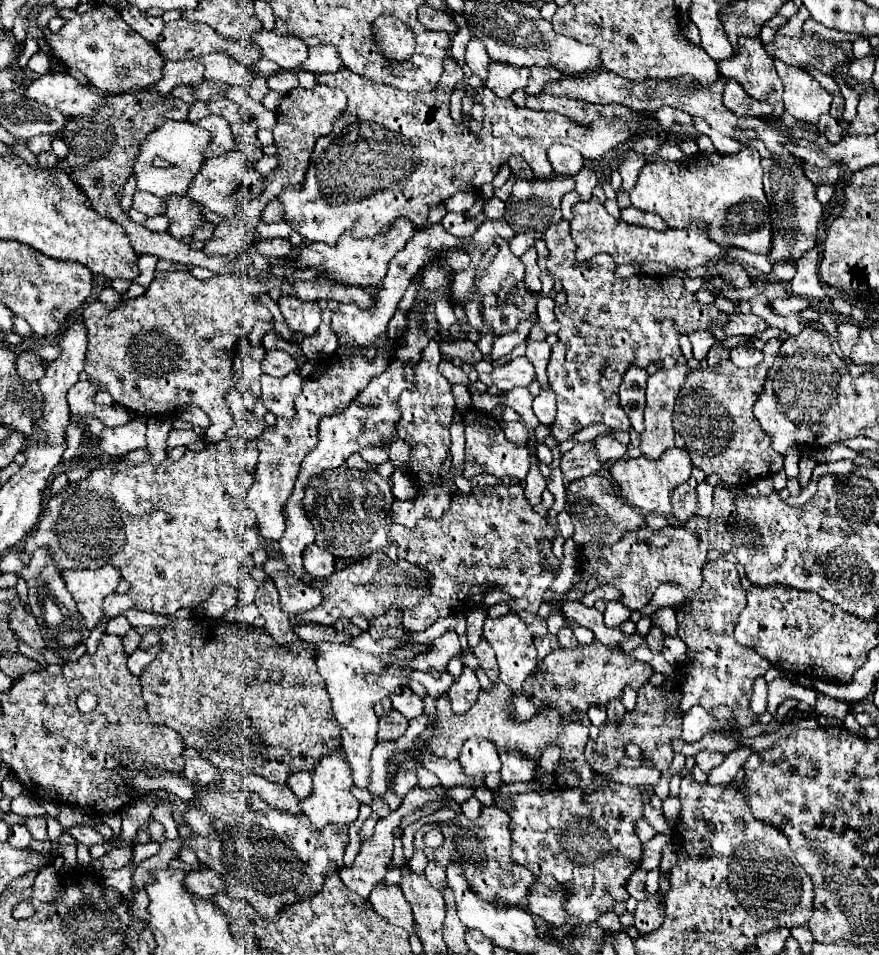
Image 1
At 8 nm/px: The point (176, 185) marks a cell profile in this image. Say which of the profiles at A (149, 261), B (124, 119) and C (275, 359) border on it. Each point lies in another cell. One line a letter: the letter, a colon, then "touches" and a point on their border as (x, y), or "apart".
A: apart
B: touches (149, 134)
C: apart

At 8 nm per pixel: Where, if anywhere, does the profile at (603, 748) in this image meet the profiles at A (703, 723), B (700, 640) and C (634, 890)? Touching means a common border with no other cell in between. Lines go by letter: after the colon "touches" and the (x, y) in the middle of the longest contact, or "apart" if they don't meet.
A: touches (682, 724)
B: touches (681, 700)
C: apart

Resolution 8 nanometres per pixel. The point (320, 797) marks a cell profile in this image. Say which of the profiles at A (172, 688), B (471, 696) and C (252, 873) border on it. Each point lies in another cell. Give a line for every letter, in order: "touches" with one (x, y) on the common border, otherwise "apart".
A: touches (322, 757)
B: apart
C: touches (324, 825)

